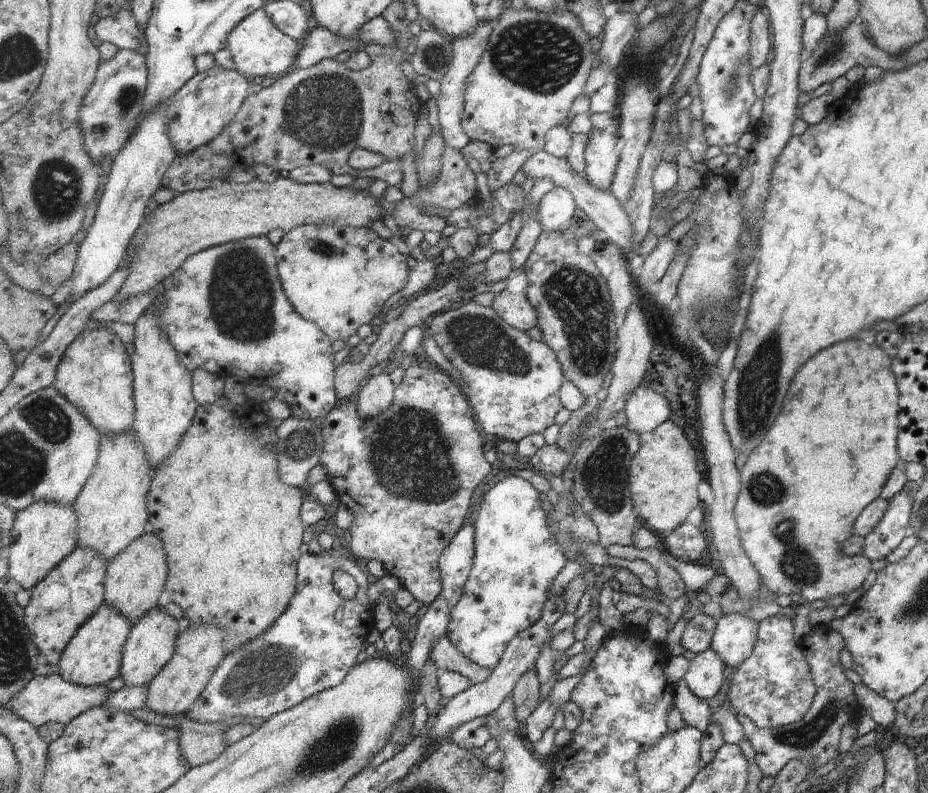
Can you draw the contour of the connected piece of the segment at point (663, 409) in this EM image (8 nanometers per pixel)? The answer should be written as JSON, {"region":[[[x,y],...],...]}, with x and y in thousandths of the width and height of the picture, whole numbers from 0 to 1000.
{"region":[[[693,487],[678,499],[673,518],[678,530],[676,540],[684,547],[706,545],[723,527],[721,507],[710,494]]]}

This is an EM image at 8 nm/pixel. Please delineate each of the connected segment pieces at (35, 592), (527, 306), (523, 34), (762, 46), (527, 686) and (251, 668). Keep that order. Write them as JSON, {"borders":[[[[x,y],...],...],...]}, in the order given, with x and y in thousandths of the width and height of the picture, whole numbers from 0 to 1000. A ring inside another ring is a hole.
{"borders":[[[[83,690],[48,731],[34,743],[34,753],[28,768],[28,786],[34,797],[34,806],[46,825],[46,834],[55,840],[63,840],[69,820],[86,792],[105,774],[109,763],[114,759],[114,726],[116,707],[98,690]]],[[[546,366],[534,368],[529,385],[536,396],[553,410],[553,414],[568,419],[580,414],[581,400],[579,390],[567,369],[551,369]]],[[[566,9],[561,13],[546,10],[542,14],[540,23],[532,28],[531,40],[529,42],[524,66],[518,71],[518,78],[510,88],[503,101],[503,116],[501,121],[501,144],[499,145],[499,159],[509,177],[525,178],[532,187],[538,184],[548,184],[552,182],[556,188],[571,188],[584,190],[587,187],[588,170],[599,159],[606,158],[611,150],[614,150],[615,134],[617,129],[628,119],[628,111],[633,108],[635,95],[643,83],[642,53],[626,33],[626,25],[622,23],[621,16],[611,15],[611,13],[600,13],[600,15],[577,15],[574,10]]],[[[818,13],[813,16],[807,29],[807,81],[813,86],[823,82],[831,62],[829,25]]],[[[577,844],[570,845],[557,860],[555,870],[552,873],[554,884],[555,903],[558,910],[565,912],[572,899],[585,885],[583,873],[581,873],[581,852]]],[[[360,694],[344,699],[328,697],[321,705],[320,749],[306,776],[279,805],[264,811],[256,821],[246,822],[237,841],[232,845],[227,860],[211,883],[208,897],[203,900],[206,907],[216,912],[242,912],[261,908],[263,904],[277,903],[290,908],[293,903],[319,892],[328,883],[344,875],[346,871],[361,868],[375,855],[376,846],[383,841],[385,827],[392,821],[391,812],[404,794],[404,763],[398,754],[398,726],[372,701],[363,701]],[[361,719],[380,724],[387,734],[387,752],[378,757],[370,754],[359,739]]]]}

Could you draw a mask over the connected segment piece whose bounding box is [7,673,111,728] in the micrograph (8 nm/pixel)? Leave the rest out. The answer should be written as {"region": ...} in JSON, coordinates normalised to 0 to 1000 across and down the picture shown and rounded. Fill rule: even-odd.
{"region":[[[64,849],[54,851],[38,851],[30,865],[26,868],[16,881],[13,881],[8,892],[27,908],[31,908],[36,916],[43,918],[52,910],[59,909],[73,914],[86,900],[102,892],[111,892],[116,885],[120,874],[112,864],[89,865],[72,859]]]}

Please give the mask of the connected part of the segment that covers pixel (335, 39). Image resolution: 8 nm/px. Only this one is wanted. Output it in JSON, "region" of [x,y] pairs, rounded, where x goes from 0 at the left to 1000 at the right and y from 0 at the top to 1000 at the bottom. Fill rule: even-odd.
{"region":[[[338,35],[324,54],[323,69],[320,71],[318,86],[335,86],[350,74],[361,74],[372,63],[387,61],[387,53],[372,54],[364,43],[352,35]]]}

